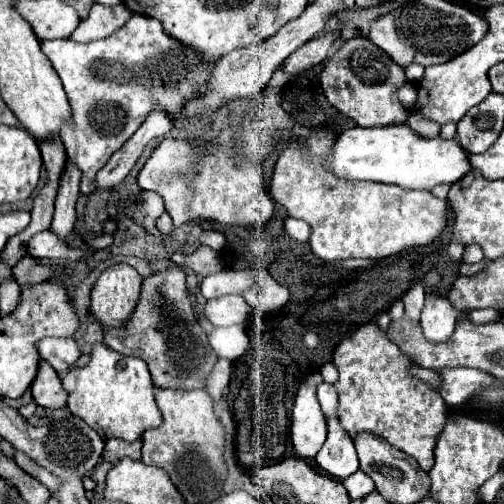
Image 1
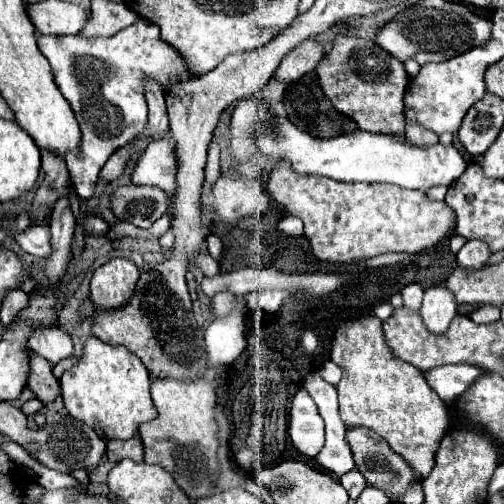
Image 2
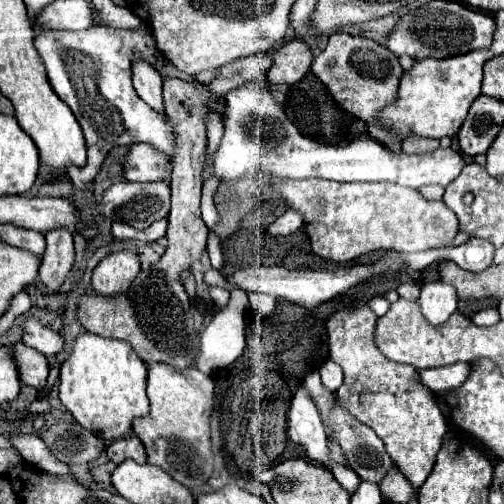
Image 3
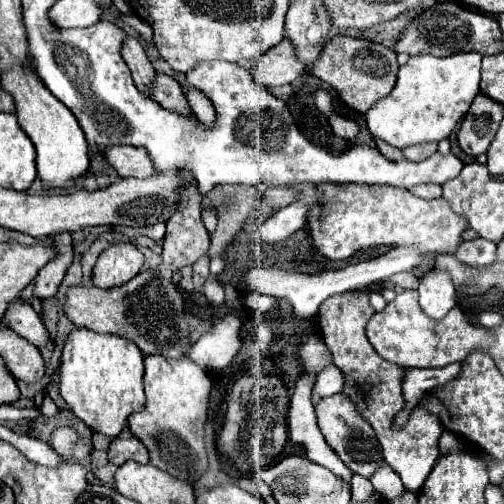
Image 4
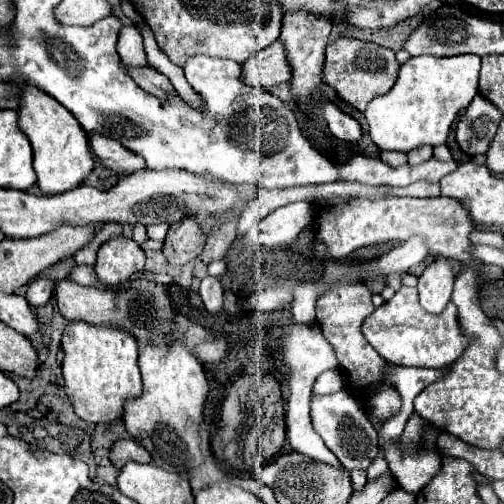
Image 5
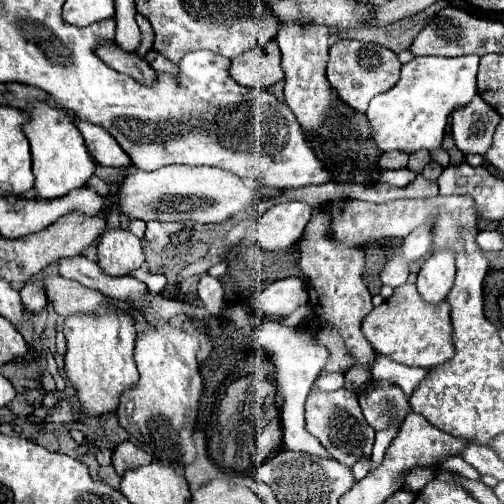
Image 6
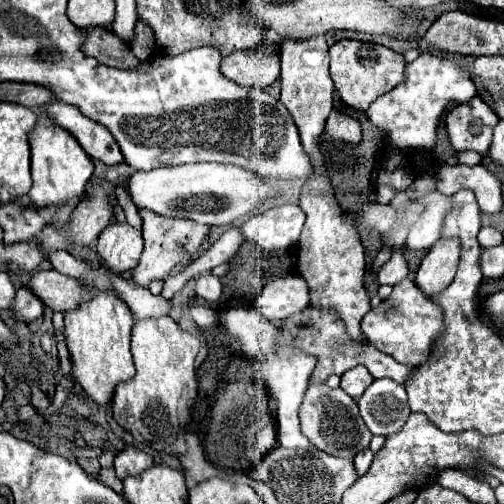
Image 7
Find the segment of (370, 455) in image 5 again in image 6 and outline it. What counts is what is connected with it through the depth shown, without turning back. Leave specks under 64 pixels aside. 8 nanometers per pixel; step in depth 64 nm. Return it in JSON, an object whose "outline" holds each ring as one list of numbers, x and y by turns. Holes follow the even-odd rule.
{"outline":[[312,388,306,400,306,430,320,440,320,444,326,448,326,452,340,460,342,464,354,466,354,462,372,452,374,444,374,430,368,426,364,420,360,408,358,408,358,398,356,394,340,388,334,392,326,392,320,388]]}

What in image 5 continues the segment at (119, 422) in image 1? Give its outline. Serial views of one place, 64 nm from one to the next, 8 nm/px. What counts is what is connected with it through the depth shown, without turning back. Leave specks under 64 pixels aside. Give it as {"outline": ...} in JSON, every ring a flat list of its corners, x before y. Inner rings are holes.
{"outline":[[70,320,62,334,64,360,62,376,66,396,72,400,74,412,86,422,114,422,122,416,126,398,140,396,142,380,138,370,138,340,114,326,94,326]]}

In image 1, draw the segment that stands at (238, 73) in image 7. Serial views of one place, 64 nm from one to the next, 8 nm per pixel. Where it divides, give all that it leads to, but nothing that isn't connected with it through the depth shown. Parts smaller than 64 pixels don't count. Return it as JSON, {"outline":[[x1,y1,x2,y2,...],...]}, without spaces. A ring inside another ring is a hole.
{"outline":[[324,34,324,36,308,40,308,44,302,44,296,52,292,52,292,56,288,56,288,60,284,60,282,70,288,76,298,76,300,72,310,70,316,64,324,62,334,38,336,38,336,34]]}

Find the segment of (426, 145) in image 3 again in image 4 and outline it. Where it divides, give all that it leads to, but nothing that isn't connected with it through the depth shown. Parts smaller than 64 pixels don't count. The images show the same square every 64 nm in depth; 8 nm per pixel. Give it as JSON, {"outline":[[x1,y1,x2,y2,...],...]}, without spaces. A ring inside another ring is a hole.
{"outline":[[430,142,430,144,418,144,418,146,410,146,410,148,404,148,402,150,404,156,412,162,420,162,420,160,426,160,428,156,432,156,436,152,436,144]]}

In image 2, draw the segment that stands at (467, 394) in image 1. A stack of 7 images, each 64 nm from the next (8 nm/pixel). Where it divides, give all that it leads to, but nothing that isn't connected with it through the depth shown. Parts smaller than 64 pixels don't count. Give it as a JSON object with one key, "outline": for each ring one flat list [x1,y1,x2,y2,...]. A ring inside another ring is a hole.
{"outline":[[454,364,444,368,434,368,424,372,428,386,432,386,444,402,456,400,478,376,482,374,480,368,468,364]]}

